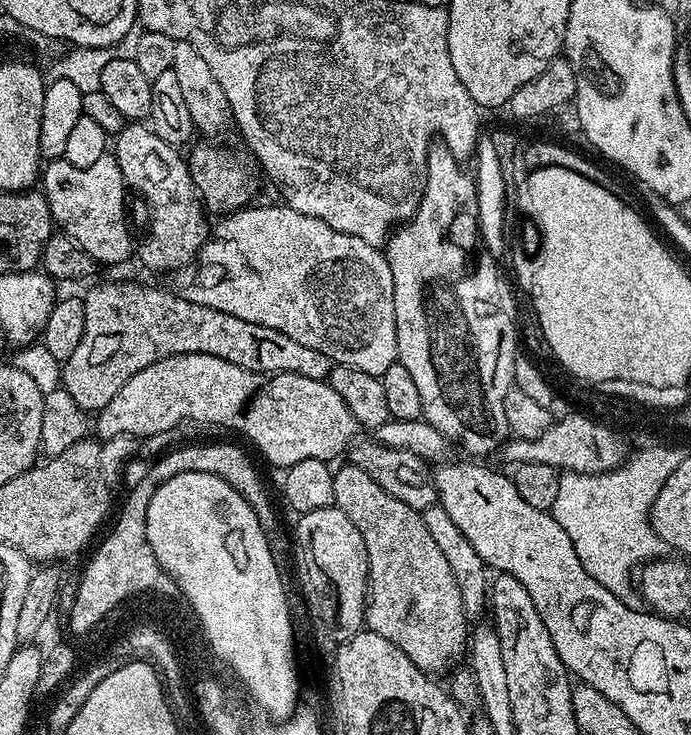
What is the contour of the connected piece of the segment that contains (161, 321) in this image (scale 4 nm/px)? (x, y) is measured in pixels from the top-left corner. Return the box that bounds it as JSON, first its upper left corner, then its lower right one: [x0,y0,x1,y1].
[62,284,334,413]

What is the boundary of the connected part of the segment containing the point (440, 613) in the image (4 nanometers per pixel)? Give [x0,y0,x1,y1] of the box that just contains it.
[332,462,470,674]

